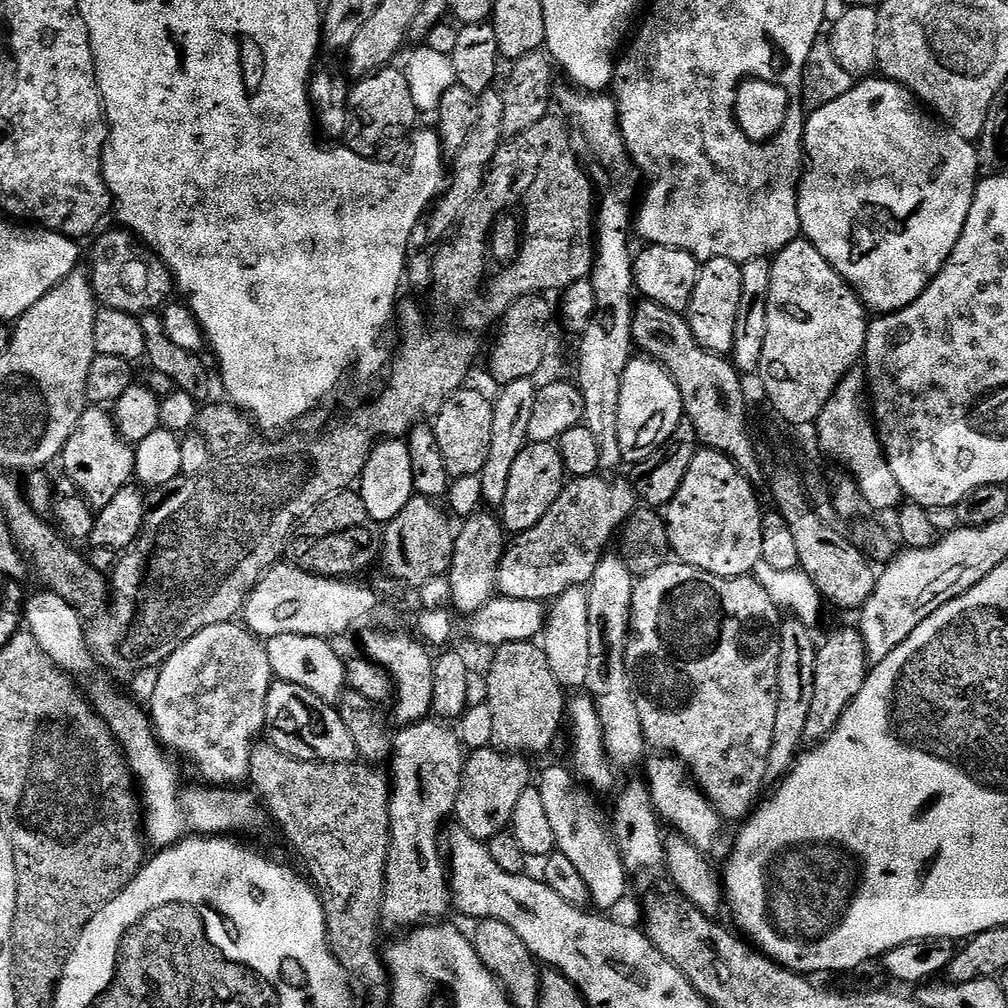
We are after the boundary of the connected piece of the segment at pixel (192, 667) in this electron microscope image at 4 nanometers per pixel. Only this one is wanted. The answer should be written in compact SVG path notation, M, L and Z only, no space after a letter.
M243 623L206 626L206 630L194 634L194 638L178 646L178 650L174 650L174 654L160 665L155 676L150 719L156 729L156 739L181 761L189 760L205 785L243 785L240 783L248 780L252 745L257 743L259 736L256 735L264 732L266 698L274 683L267 647Z

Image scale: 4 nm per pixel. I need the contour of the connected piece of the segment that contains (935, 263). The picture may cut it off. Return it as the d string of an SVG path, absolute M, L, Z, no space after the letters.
M883 78L861 79L859 82L853 83L852 89L846 94L842 94L842 98L834 98L834 102L815 109L804 121L803 145L806 167L799 177L796 194L803 239L809 240L818 250L818 254L822 254L822 258L826 258L826 262L830 262L833 270L856 291L865 309L876 314L887 314L898 312L913 304L928 288L928 283L942 271L944 263L950 258L950 254L966 226L966 214L970 214L970 206L978 183L976 172L981 171L977 145L973 141L962 138L947 124L929 115L920 101L911 92L906 91L902 85Z

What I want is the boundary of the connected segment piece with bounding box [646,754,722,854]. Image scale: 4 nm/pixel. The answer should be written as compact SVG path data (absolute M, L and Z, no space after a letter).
M660 754L657 757L657 760L649 759L646 764L646 769L648 768L646 783L648 793L652 796L652 805L656 808L656 815L669 829L684 836L701 852L711 853L711 848L720 840L722 827L716 807L704 797L682 761L671 754Z

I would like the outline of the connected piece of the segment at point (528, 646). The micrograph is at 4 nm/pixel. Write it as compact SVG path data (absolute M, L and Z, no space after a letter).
M527 640L510 642L495 649L491 656L492 665L488 668L488 697L486 697L486 703L494 718L491 747L499 752L527 754L529 757L546 751L555 742L560 728L562 732L562 725L566 720L566 692L557 678L554 678L541 645Z

